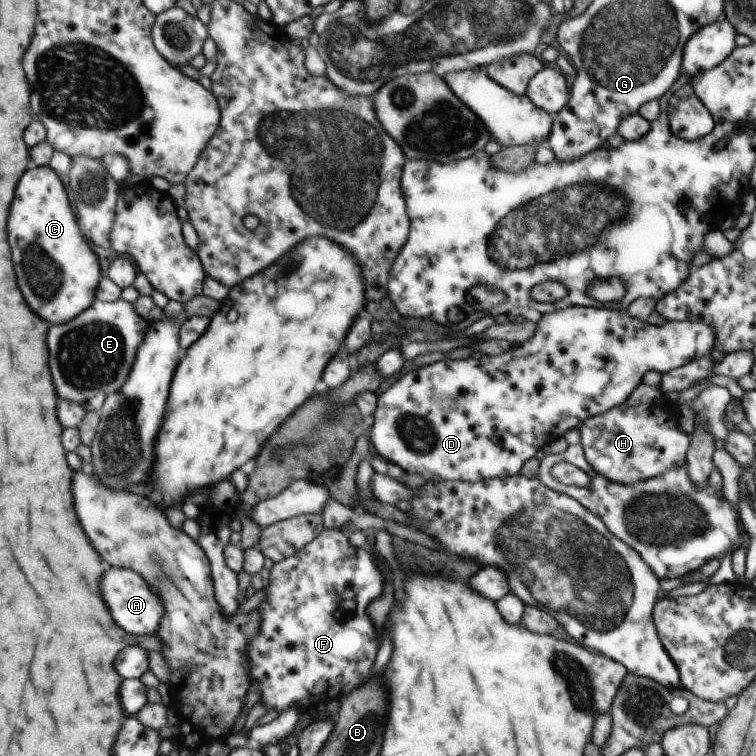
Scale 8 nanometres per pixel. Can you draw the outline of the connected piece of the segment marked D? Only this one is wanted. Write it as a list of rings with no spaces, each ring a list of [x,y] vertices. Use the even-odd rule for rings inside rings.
[[[597,305],[593,307],[570,306],[570,308],[560,308],[555,312],[544,314],[542,319],[536,323],[534,336],[518,346],[510,347],[508,352],[498,356],[486,354],[478,359],[471,357],[467,360],[445,359],[404,373],[392,386],[378,394],[377,408],[367,429],[371,432],[370,440],[376,452],[382,458],[400,466],[406,473],[419,474],[427,482],[480,482],[492,478],[512,477],[520,475],[524,463],[533,458],[536,452],[543,449],[547,443],[560,438],[560,436],[565,437],[568,430],[578,429],[586,418],[603,414],[606,410],[611,410],[614,406],[620,406],[620,404],[626,402],[634,389],[643,382],[642,378],[644,378],[646,372],[656,371],[661,375],[667,374],[670,370],[675,370],[710,353],[715,342],[716,332],[714,332],[712,324],[698,319],[694,321],[667,321],[659,326],[632,318],[627,309],[604,309]]]

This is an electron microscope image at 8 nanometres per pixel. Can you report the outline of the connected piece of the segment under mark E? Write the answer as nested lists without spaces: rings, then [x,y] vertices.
[[[96,298],[93,306],[90,306],[84,313],[81,313],[79,317],[72,318],[68,324],[60,324],[60,326],[52,326],[52,334],[48,334],[48,346],[52,346],[52,378],[56,378],[56,390],[60,390],[60,398],[64,400],[72,400],[72,402],[78,402],[82,407],[86,408],[86,411],[99,412],[103,409],[104,402],[113,393],[119,393],[123,389],[123,385],[126,383],[132,366],[135,365],[136,354],[139,353],[139,347],[146,341],[148,333],[149,323],[144,321],[133,308],[133,304],[130,304],[123,299],[116,300],[115,302],[101,302]]]

